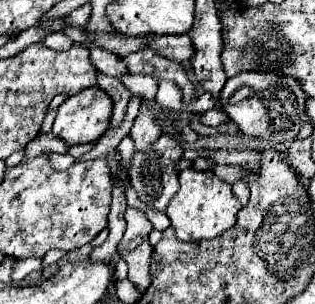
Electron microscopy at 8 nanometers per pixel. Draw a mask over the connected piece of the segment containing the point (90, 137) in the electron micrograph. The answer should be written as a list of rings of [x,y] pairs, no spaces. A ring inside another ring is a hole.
[[[91,87],[67,97],[53,121],[53,133],[69,145],[95,143],[109,129],[111,97],[99,87]]]

